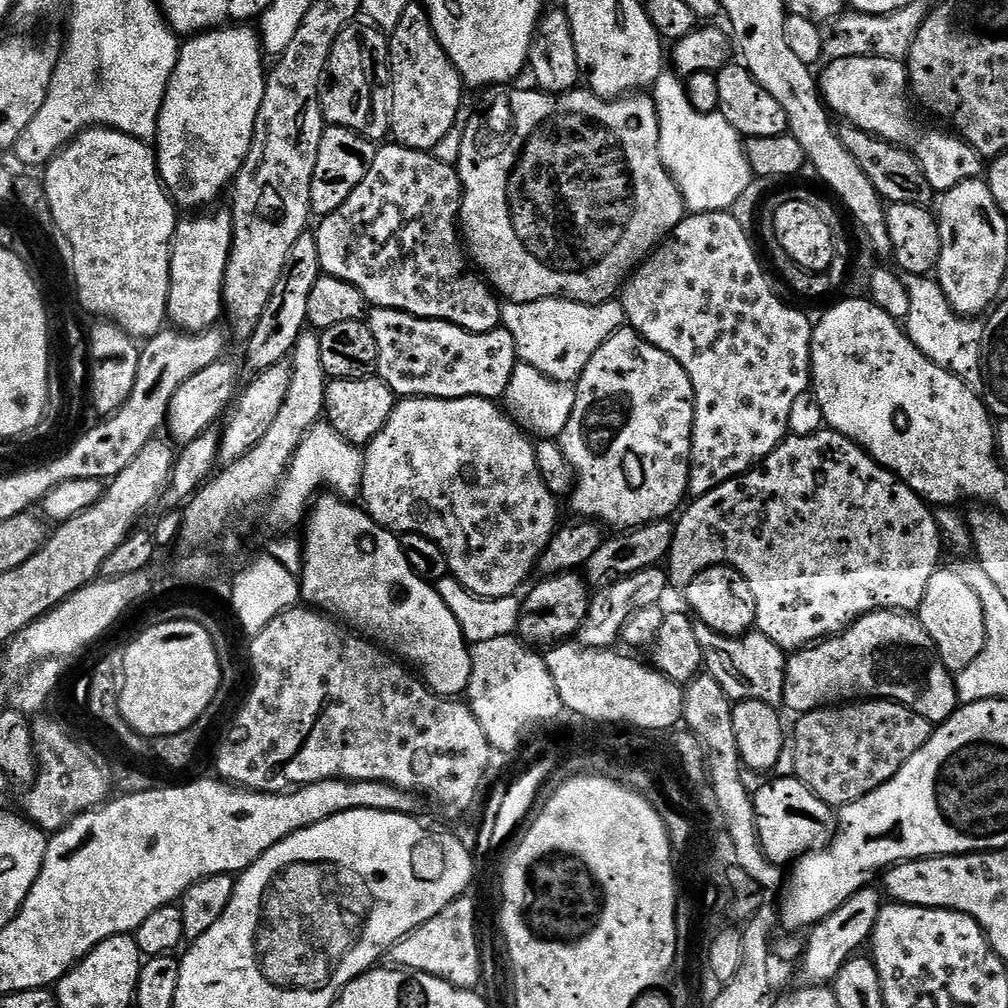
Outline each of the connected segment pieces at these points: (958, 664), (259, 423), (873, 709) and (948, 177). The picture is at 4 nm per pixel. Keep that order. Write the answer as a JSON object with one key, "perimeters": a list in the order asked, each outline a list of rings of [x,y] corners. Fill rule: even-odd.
{"perimeters":[[[[955,567],[937,568],[934,578],[930,578],[930,586],[926,586],[926,598],[922,598],[920,603],[918,619],[934,642],[936,655],[953,674],[966,670],[966,666],[982,654],[982,646],[986,646],[986,618],[982,602],[978,594],[974,594],[970,582],[966,582]]],[[[281,362],[255,373],[251,377],[253,380],[245,388],[243,385],[242,391],[237,395],[222,424],[219,459],[221,465],[227,466],[238,462],[238,458],[250,454],[250,450],[254,450],[254,446],[262,442],[274,418],[278,418],[278,410],[282,410],[282,402],[286,402],[286,390],[290,386],[291,373],[291,367]]],[[[883,698],[819,708],[803,713],[797,720],[800,721],[796,724],[796,733],[790,736],[790,756],[792,752],[792,764],[796,767],[794,775],[815,796],[822,798],[822,802],[833,806],[854,802],[890,782],[890,778],[894,778],[894,774],[898,774],[898,770],[902,770],[902,766],[906,766],[922,746],[926,746],[934,731],[934,726],[922,718],[922,714],[914,714],[914,710]]],[[[850,57],[825,63],[823,68],[824,73],[819,73],[818,76],[818,87],[825,105],[837,117],[840,115],[841,121],[864,132],[871,132],[873,136],[879,136],[889,144],[899,144],[901,148],[913,152],[930,182],[933,193],[949,192],[962,182],[977,179],[985,171],[985,161],[965,140],[961,140],[951,131],[939,132],[936,128],[919,128],[916,125],[916,120],[912,117],[908,69],[903,59]]]]}

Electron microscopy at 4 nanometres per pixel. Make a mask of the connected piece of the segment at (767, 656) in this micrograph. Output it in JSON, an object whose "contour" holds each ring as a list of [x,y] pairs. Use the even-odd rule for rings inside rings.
{"contour":[[[699,622],[694,626],[694,634],[698,634],[698,642],[702,646],[707,675],[713,676],[718,682],[718,686],[722,686],[722,690],[726,690],[729,700],[733,702],[761,700],[773,706],[783,705],[788,656],[781,648],[774,646],[774,642],[770,642],[770,638],[766,638],[755,630],[749,632],[747,636],[723,636],[710,630],[710,626]]]}

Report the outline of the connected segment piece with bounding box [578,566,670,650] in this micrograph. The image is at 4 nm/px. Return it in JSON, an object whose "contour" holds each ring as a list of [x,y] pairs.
{"contour":[[[657,566],[638,570],[626,578],[613,584],[605,584],[591,593],[586,610],[586,618],[582,622],[578,633],[579,643],[585,648],[611,649],[619,641],[622,626],[630,622],[630,618],[642,606],[654,606],[663,601],[664,591],[669,591],[668,574],[663,567]]]}

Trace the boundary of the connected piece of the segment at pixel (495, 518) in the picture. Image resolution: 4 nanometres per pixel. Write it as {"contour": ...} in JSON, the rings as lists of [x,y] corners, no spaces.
{"contour":[[[467,396],[457,400],[430,400],[427,398],[404,398],[397,403],[395,410],[390,414],[386,426],[382,426],[380,433],[372,439],[363,449],[364,469],[362,470],[362,486],[360,496],[363,507],[374,522],[390,532],[403,534],[422,534],[430,538],[446,554],[448,571],[456,580],[466,586],[475,596],[497,600],[507,596],[517,595],[525,587],[524,579],[539,565],[540,555],[546,550],[550,538],[557,532],[556,504],[557,497],[546,490],[546,482],[542,482],[542,474],[538,474],[538,460],[536,458],[536,446],[527,432],[519,427],[497,405],[490,400],[484,400],[481,396]]]}

